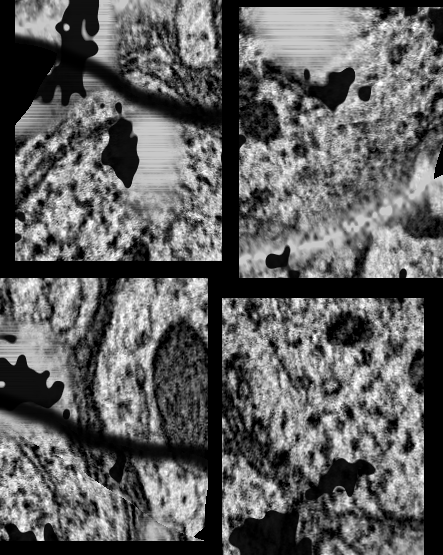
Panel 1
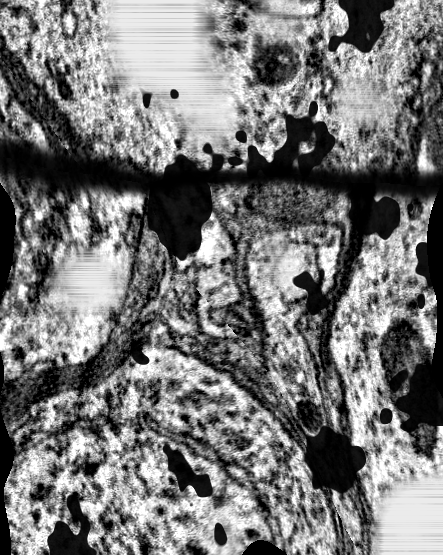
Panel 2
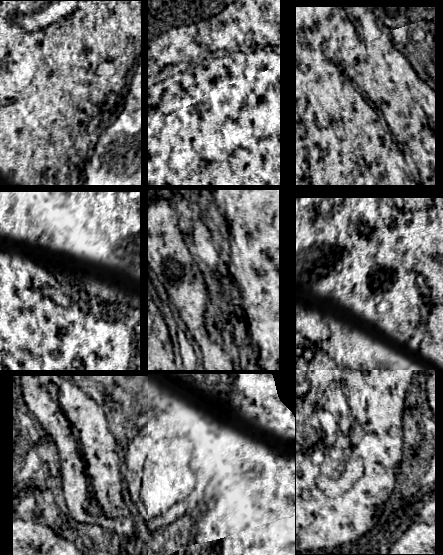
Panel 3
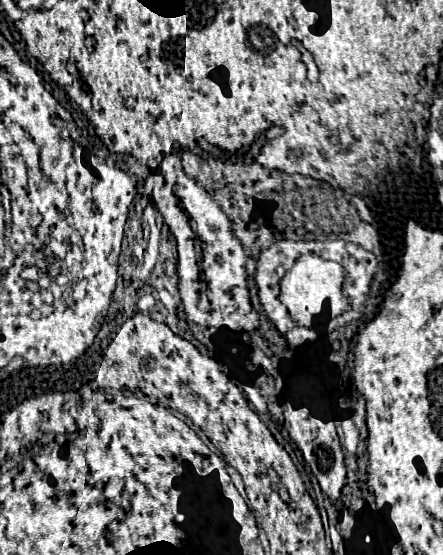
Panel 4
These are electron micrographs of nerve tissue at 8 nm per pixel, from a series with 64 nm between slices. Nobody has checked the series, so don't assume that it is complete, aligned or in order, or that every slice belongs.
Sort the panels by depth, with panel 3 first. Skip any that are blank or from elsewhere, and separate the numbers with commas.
3, 4, 2, 1

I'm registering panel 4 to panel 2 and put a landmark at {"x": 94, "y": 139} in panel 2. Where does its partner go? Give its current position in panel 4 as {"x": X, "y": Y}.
{"x": 109, "y": 137}

